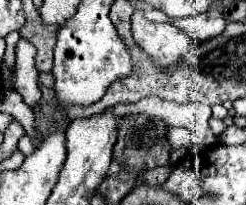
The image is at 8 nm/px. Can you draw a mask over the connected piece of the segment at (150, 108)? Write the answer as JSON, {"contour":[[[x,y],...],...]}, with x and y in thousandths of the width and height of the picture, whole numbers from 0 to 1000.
{"contour":[[[593,473],[561,502],[512,502],[512,512],[463,512],[455,522],[472,561],[537,561],[537,551],[602,551],[634,561],[699,620],[756,620],[789,659],[797,717],[854,717],[878,688],[878,659],[862,649],[846,580],[862,561],[854,522],[829,502],[707,502],[659,473]]]}

